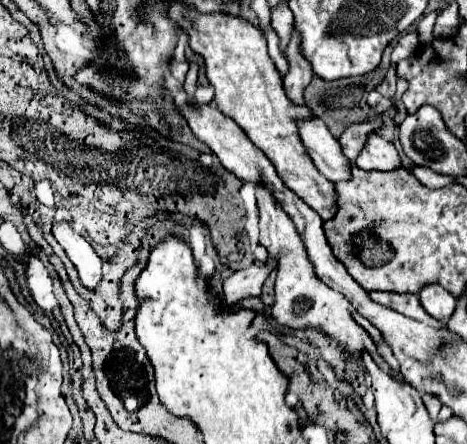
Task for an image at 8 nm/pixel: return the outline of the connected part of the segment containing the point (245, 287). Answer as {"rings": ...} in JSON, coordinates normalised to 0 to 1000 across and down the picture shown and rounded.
{"rings":[[[574,579],[557,597],[540,597],[540,601],[505,610],[493,628],[480,633],[480,682],[505,687],[527,669],[557,664],[565,633],[587,606],[591,606],[591,583]]]}

